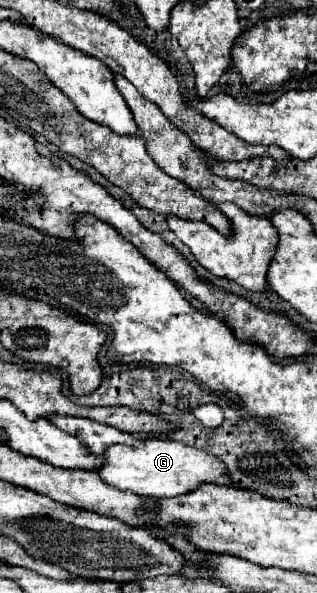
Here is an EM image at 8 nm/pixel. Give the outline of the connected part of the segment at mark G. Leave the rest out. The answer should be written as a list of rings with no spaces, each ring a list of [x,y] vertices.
[[[51,416],[49,418],[61,430],[79,438],[91,454],[105,458],[105,466],[97,470],[97,474],[111,486],[119,490],[131,490],[141,496],[153,498],[171,498],[177,494],[189,494],[203,484],[217,484],[217,486],[231,486],[231,476],[227,466],[219,462],[209,452],[185,446],[177,440],[139,440],[131,434],[119,432],[111,426],[99,424],[87,418],[73,418],[73,416]]]

